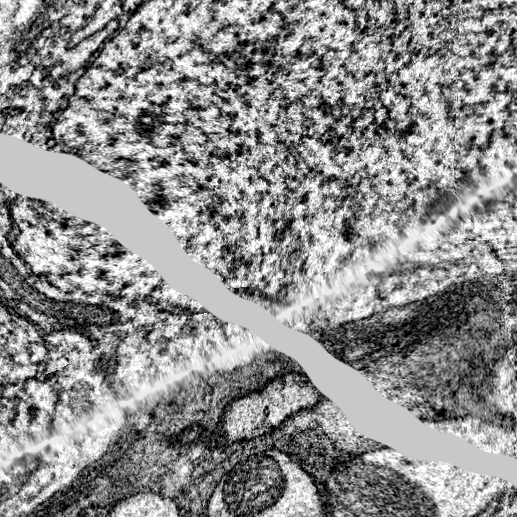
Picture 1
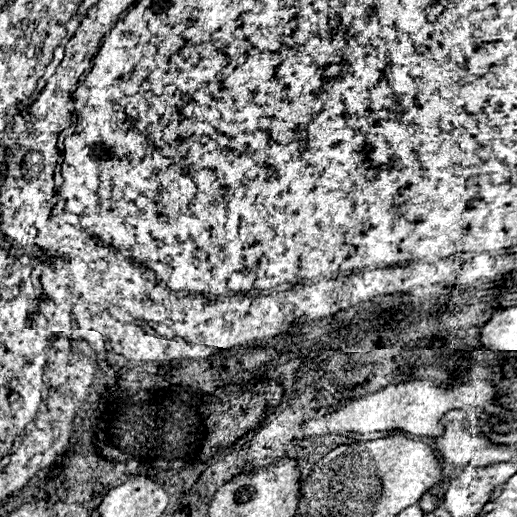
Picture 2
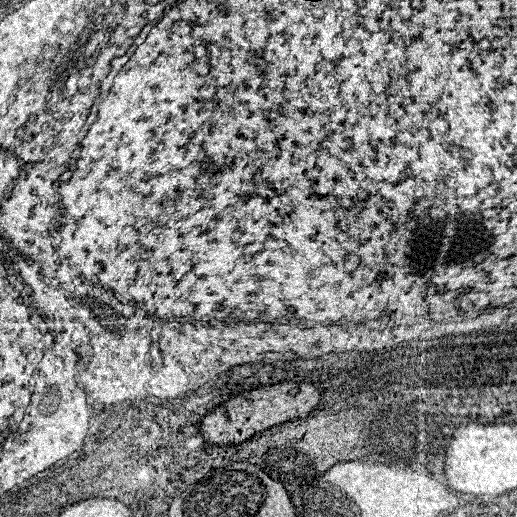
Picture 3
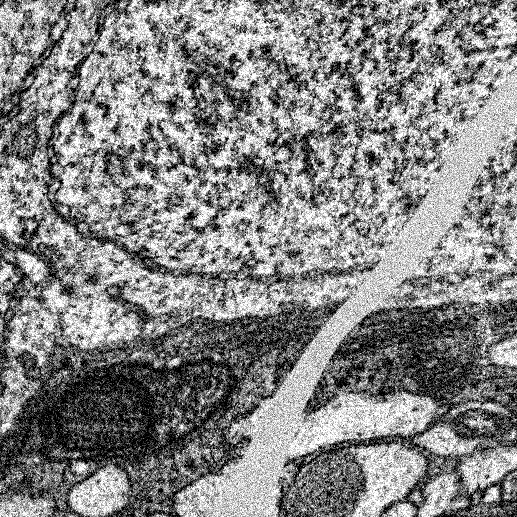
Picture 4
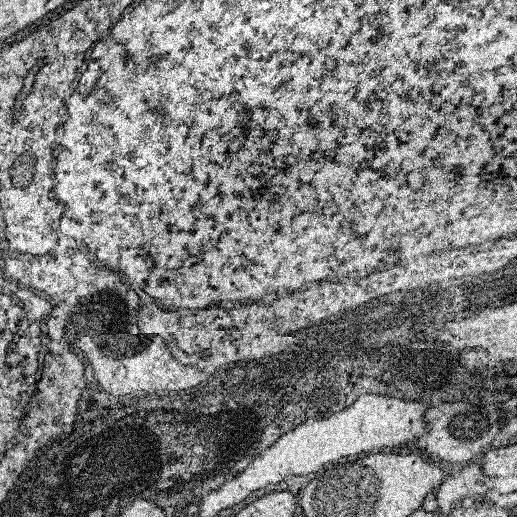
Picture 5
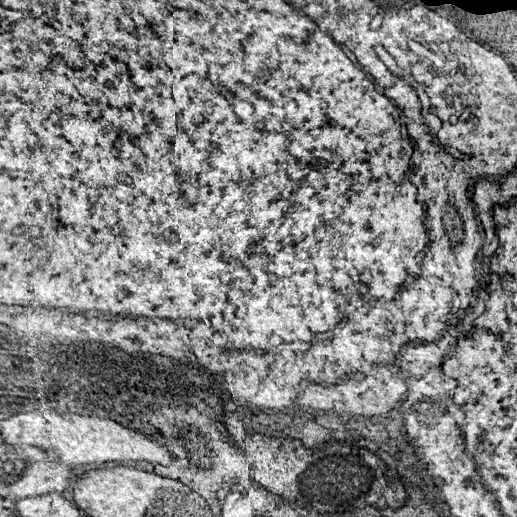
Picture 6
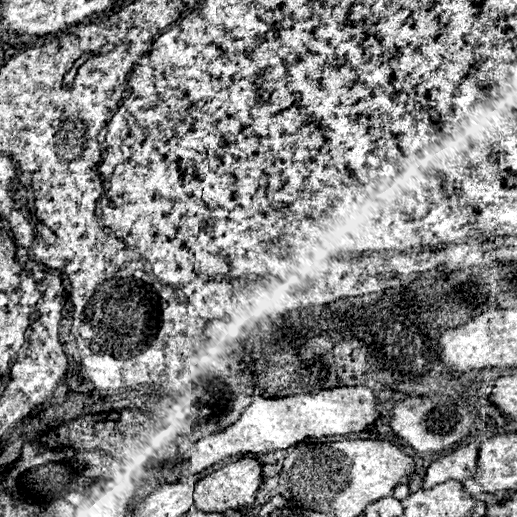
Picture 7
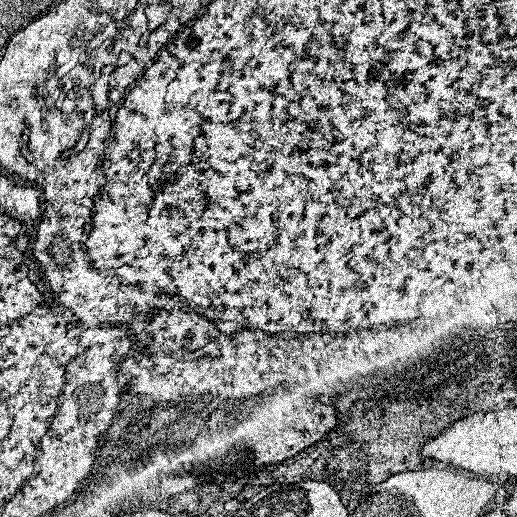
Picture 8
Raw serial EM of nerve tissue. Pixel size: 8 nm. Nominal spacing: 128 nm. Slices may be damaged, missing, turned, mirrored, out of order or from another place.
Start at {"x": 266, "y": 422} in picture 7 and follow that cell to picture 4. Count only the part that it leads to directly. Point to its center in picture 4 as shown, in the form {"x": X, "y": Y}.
{"x": 352, "y": 416}

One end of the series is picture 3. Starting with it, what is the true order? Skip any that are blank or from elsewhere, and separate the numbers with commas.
3, 1, 8, 6, 2, 4, 5, 7

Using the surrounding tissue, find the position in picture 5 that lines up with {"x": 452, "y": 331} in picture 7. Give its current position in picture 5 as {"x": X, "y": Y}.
{"x": 420, "y": 338}

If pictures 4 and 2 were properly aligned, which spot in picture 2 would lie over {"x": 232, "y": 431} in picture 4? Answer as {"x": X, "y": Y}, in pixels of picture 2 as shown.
{"x": 265, "y": 440}

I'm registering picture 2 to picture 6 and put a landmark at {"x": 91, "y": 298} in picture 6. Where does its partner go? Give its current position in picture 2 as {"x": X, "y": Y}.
{"x": 391, "y": 258}

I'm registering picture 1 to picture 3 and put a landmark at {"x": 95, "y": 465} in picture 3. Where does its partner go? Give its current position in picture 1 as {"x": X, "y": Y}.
{"x": 146, "y": 464}

